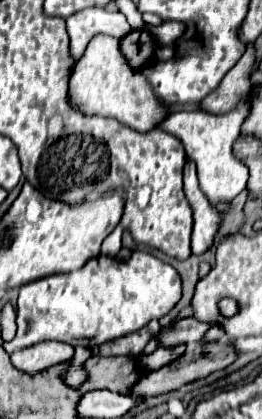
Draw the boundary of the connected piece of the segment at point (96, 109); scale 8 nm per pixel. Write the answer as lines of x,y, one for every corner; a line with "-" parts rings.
112,36
92,38
84,56
74,66
68,92
68,102
74,110
80,110
88,116
114,118
138,132
152,130
168,114
166,106
152,92
148,80
140,72
132,70
124,56
120,56
120,44

